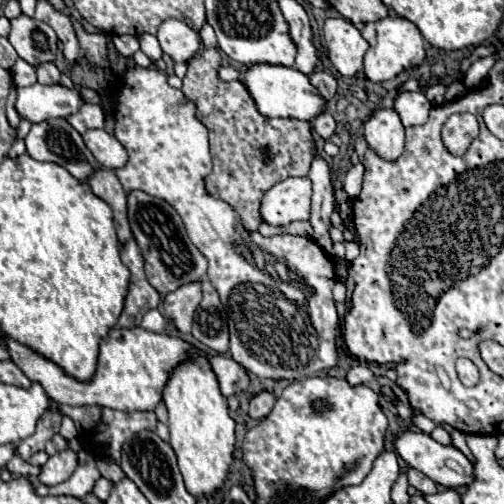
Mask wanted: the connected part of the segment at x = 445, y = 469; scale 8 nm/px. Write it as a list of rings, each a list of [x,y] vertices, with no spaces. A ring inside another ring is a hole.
[[[404,431],[398,439],[396,439],[396,451],[398,455],[414,469],[422,471],[426,477],[430,477],[434,483],[448,487],[448,489],[458,489],[458,487],[466,487],[470,485],[476,477],[474,477],[474,467],[476,463],[470,461],[462,451],[458,451],[452,445],[442,445],[438,441],[434,441],[430,435],[422,433],[422,431]]]

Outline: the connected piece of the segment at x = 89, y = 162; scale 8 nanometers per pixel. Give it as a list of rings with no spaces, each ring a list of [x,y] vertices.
[[[48,119],[46,123],[32,125],[32,129],[30,129],[30,133],[26,135],[24,141],[26,141],[26,151],[32,159],[58,163],[58,165],[66,167],[76,179],[86,181],[90,171],[94,171],[94,167],[98,167],[98,161],[90,155],[90,151],[84,145],[80,133],[66,119]]]

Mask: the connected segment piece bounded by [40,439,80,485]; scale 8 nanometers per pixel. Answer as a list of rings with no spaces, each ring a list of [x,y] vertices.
[[[72,439],[68,441],[68,447],[64,451],[60,451],[56,457],[52,455],[48,459],[48,463],[42,467],[42,473],[40,473],[40,481],[44,485],[58,485],[66,479],[70,479],[70,475],[76,471],[78,467],[78,441]]]

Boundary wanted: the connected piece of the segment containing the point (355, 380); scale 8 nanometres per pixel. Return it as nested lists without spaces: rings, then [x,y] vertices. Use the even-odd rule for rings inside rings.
[[[360,364],[352,366],[346,376],[350,385],[365,384],[374,378],[373,372]]]

